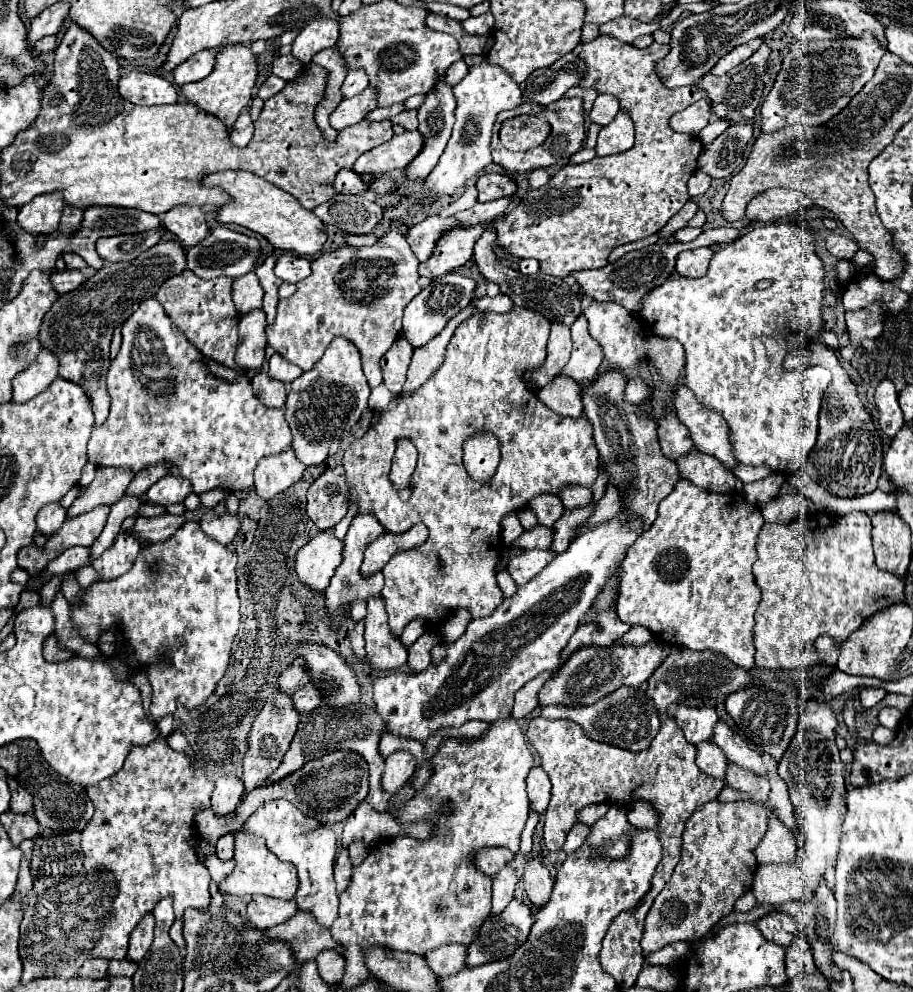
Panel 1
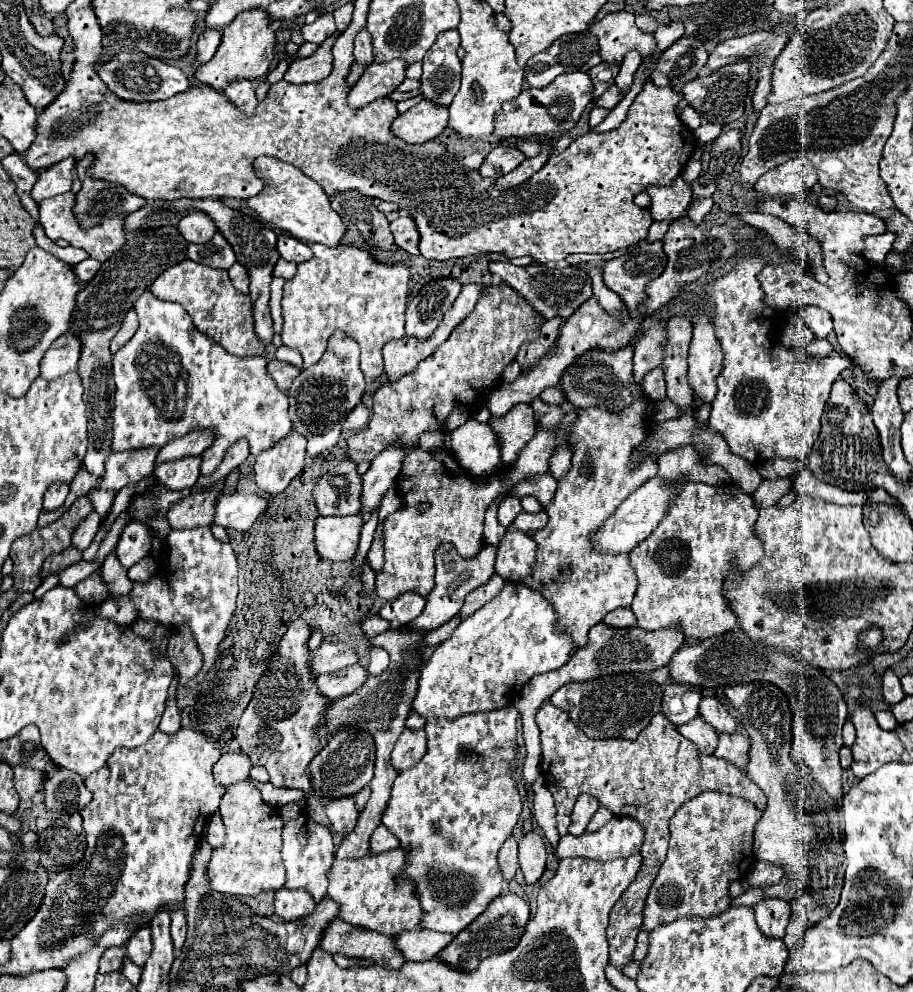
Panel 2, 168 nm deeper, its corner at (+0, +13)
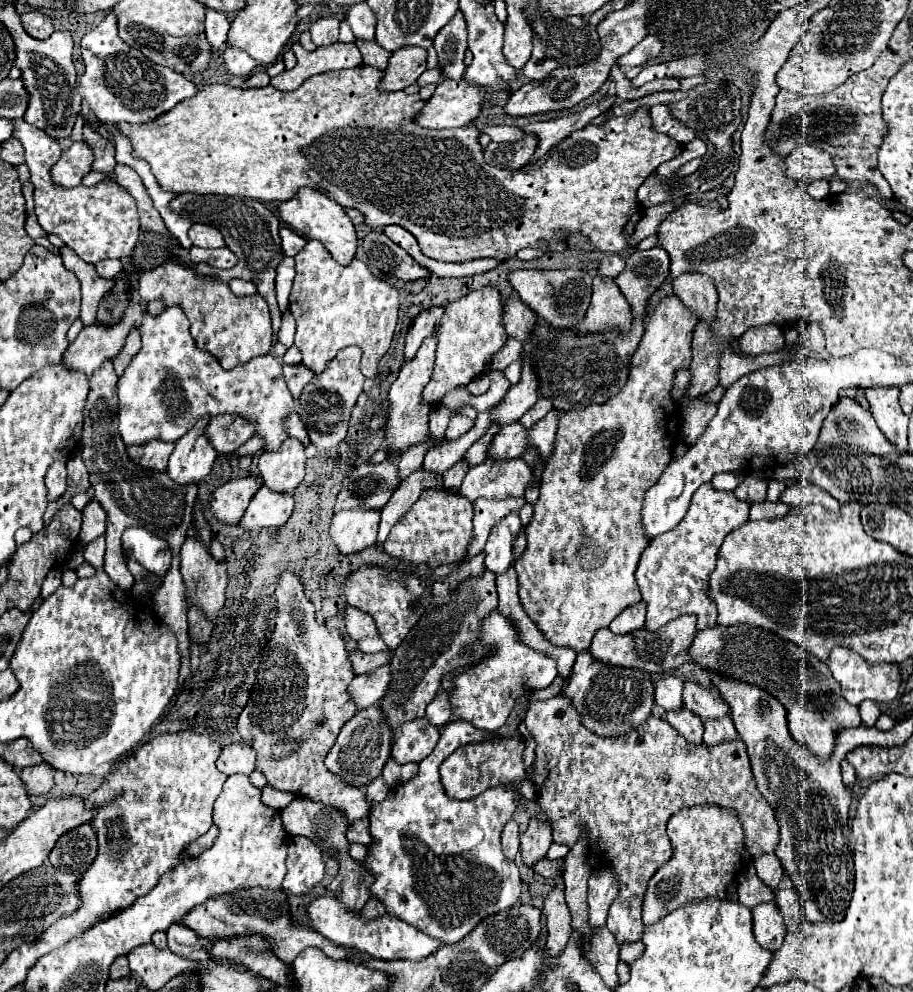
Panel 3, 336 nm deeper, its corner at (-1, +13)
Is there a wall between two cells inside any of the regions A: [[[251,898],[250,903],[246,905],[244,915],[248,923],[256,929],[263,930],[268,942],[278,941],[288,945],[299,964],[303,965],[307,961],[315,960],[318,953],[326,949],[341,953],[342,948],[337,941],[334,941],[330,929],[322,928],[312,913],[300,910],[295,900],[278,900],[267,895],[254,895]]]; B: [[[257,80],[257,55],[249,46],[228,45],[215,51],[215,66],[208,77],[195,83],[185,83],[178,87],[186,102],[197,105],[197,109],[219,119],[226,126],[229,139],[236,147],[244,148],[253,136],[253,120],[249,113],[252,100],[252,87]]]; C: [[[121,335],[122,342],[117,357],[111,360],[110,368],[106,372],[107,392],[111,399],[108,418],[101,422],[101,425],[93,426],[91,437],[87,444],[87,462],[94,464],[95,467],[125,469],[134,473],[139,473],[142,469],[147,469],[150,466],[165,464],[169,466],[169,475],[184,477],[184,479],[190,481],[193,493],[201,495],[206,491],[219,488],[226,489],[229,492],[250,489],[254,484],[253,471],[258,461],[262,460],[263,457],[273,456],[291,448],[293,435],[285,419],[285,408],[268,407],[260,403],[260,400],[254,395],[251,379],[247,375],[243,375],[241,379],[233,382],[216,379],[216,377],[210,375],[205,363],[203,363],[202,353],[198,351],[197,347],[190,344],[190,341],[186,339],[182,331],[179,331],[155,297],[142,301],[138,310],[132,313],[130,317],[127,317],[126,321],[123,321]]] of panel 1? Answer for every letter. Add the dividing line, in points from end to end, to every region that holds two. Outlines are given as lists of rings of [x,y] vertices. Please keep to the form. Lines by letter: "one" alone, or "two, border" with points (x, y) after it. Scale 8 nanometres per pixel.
A: two, border (298, 908), (287, 919), (263, 930)
B: two, border (247, 107), (239, 113), (233, 122), (230, 134)
C: one

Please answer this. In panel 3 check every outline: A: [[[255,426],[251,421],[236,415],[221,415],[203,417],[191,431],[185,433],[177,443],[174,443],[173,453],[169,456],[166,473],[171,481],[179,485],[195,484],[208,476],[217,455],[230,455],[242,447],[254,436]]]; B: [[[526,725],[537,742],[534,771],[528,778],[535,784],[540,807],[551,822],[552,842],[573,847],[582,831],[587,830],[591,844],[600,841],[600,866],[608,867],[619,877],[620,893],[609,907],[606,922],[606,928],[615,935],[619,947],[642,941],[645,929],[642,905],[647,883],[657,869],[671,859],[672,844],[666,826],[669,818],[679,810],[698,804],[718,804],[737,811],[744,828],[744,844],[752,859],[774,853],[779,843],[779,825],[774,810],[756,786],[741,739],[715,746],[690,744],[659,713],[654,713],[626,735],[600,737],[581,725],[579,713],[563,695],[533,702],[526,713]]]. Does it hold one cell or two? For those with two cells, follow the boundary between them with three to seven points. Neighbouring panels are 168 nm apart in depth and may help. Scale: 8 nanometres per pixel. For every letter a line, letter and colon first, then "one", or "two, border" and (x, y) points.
A: two, border (210, 417), (203, 432), (218, 453)
B: one

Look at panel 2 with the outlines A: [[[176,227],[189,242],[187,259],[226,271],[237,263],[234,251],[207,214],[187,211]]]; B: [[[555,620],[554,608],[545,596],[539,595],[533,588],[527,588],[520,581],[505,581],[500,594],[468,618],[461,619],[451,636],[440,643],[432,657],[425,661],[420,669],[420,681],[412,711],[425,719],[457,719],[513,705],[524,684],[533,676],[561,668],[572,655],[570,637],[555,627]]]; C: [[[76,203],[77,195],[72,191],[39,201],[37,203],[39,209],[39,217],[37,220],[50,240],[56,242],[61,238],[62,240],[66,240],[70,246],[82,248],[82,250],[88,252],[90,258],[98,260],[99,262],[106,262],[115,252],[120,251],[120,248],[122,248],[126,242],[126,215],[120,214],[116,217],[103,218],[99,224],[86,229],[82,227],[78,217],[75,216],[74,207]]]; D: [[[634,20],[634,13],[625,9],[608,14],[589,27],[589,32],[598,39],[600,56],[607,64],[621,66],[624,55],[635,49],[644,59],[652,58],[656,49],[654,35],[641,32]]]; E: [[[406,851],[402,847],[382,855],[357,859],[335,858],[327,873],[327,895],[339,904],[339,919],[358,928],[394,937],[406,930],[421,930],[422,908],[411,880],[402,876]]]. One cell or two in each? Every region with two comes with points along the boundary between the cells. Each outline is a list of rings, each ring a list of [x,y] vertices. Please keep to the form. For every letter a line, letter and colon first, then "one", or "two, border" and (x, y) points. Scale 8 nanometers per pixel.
A: two, border (216, 230), (206, 243), (189, 243)
B: one
C: one
D: one
E: one

